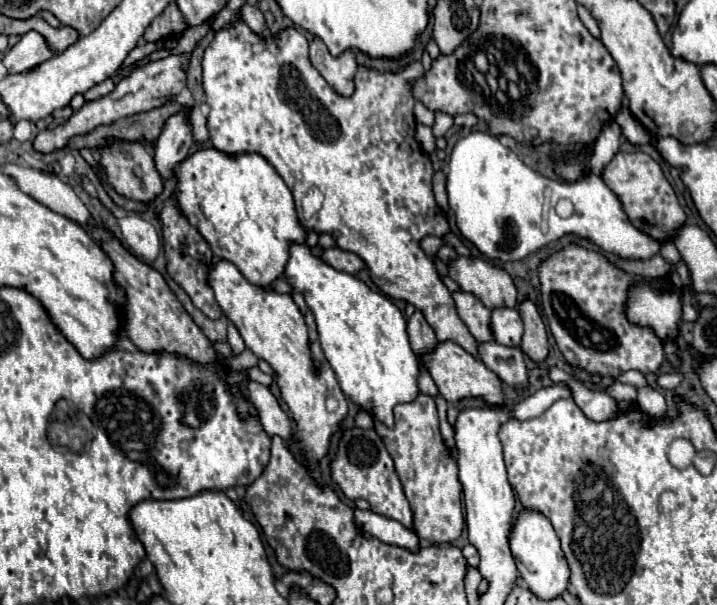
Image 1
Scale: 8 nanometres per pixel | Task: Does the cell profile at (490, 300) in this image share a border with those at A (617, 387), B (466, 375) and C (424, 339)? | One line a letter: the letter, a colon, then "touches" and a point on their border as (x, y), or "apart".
A: apart
B: apart
C: apart

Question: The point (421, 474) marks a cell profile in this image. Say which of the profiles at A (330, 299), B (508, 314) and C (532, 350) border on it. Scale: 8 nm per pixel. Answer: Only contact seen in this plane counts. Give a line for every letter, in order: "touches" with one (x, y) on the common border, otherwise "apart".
A: touches (393, 412)
B: apart
C: apart

